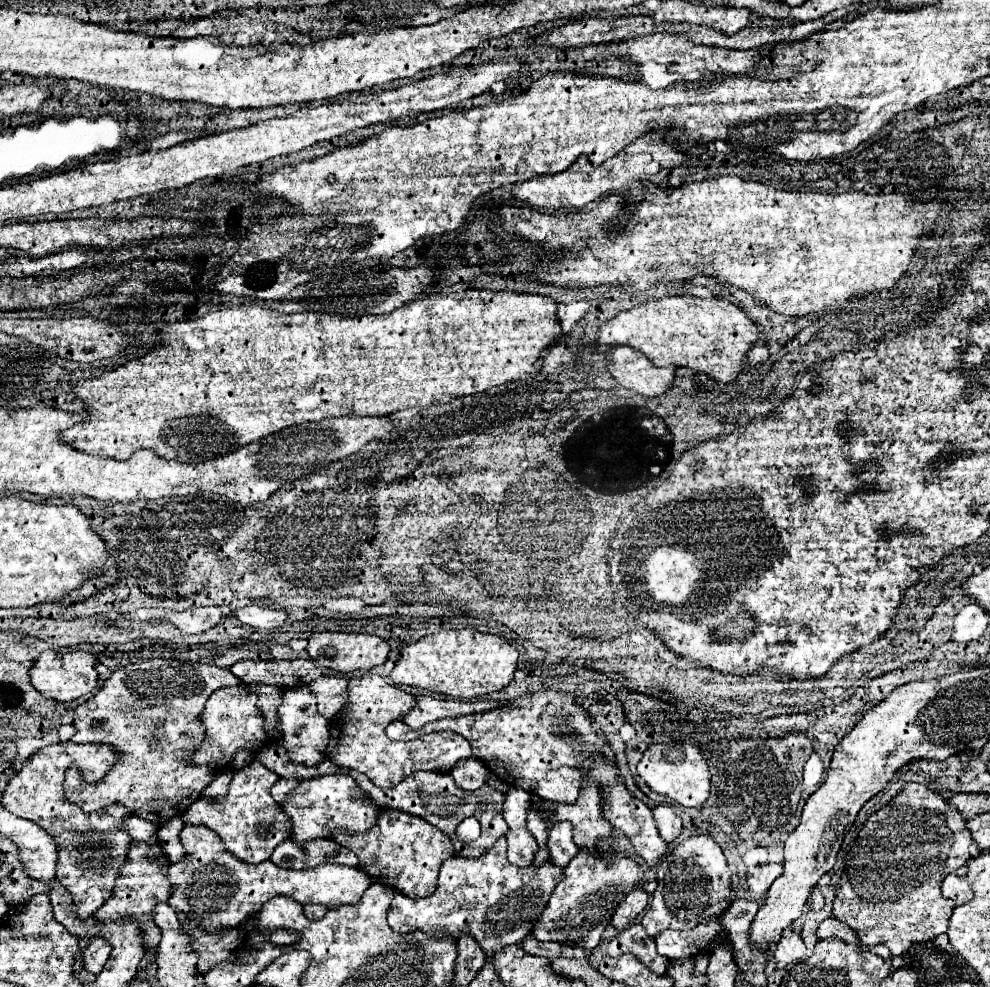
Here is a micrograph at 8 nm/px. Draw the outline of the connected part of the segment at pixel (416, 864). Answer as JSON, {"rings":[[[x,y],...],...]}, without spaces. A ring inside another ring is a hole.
{"rings":[[[380,808],[376,826],[368,828],[368,832],[350,834],[344,830],[336,830],[332,832],[330,840],[338,842],[344,848],[350,848],[360,860],[360,870],[364,870],[372,882],[404,892],[408,898],[430,896],[432,884],[436,884],[438,880],[440,866],[454,856],[452,840],[444,832],[428,824],[424,818],[392,808]]]}

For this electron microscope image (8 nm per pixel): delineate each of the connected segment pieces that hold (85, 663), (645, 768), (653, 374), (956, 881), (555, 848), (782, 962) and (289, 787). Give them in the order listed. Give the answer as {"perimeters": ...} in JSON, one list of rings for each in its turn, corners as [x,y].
{"perimeters":[[[[46,650],[46,652],[40,654],[40,658],[30,668],[30,680],[48,698],[54,698],[54,700],[60,700],[60,702],[70,702],[70,700],[76,700],[80,696],[94,692],[94,688],[98,684],[96,664],[98,664],[98,660],[90,652],[76,650],[76,652],[56,654],[52,650]]],[[[664,742],[660,746],[648,746],[638,762],[638,774],[650,786],[650,790],[682,806],[702,806],[710,796],[712,774],[700,748],[692,742]]],[[[616,346],[608,352],[608,372],[620,386],[644,396],[668,392],[676,378],[676,366],[658,368],[642,352],[630,346]]],[[[966,866],[954,870],[952,874],[948,874],[942,882],[942,894],[946,898],[952,898],[956,902],[956,906],[962,906],[966,902],[970,902],[974,898],[974,892],[966,880]]],[[[568,822],[552,826],[548,848],[550,848],[550,862],[560,868],[564,868],[578,854],[578,846],[572,842],[572,826]]],[[[786,928],[782,932],[782,938],[776,944],[776,950],[774,950],[776,966],[784,968],[784,966],[788,966],[792,962],[800,962],[802,958],[806,958],[806,946],[804,946],[800,934]]],[[[280,778],[280,780],[272,786],[272,798],[274,798],[278,804],[284,804],[284,800],[296,790],[298,784],[300,784],[300,782],[294,780],[294,778],[290,778],[290,780]]]]}

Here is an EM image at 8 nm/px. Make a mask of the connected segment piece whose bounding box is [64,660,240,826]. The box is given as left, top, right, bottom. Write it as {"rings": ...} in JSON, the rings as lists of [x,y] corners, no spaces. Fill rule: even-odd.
{"rings":[[[142,660],[116,670],[92,698],[76,708],[72,722],[76,734],[70,740],[110,744],[120,752],[120,762],[98,784],[82,784],[80,772],[72,766],[64,782],[66,798],[86,814],[120,802],[156,826],[182,816],[214,778],[210,768],[188,764],[192,750],[204,738],[198,716],[214,690],[236,684],[240,680],[230,670],[182,660]]]}

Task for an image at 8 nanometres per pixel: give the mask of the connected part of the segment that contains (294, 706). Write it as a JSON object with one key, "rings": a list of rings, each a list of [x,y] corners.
{"rings":[[[288,688],[284,690],[284,700],[280,702],[278,708],[278,716],[282,720],[282,746],[286,750],[286,754],[290,756],[290,760],[294,764],[302,764],[302,766],[316,766],[324,760],[324,752],[326,752],[326,744],[328,744],[328,720],[324,716],[318,714],[316,710],[316,698],[312,696],[310,688]]]}

